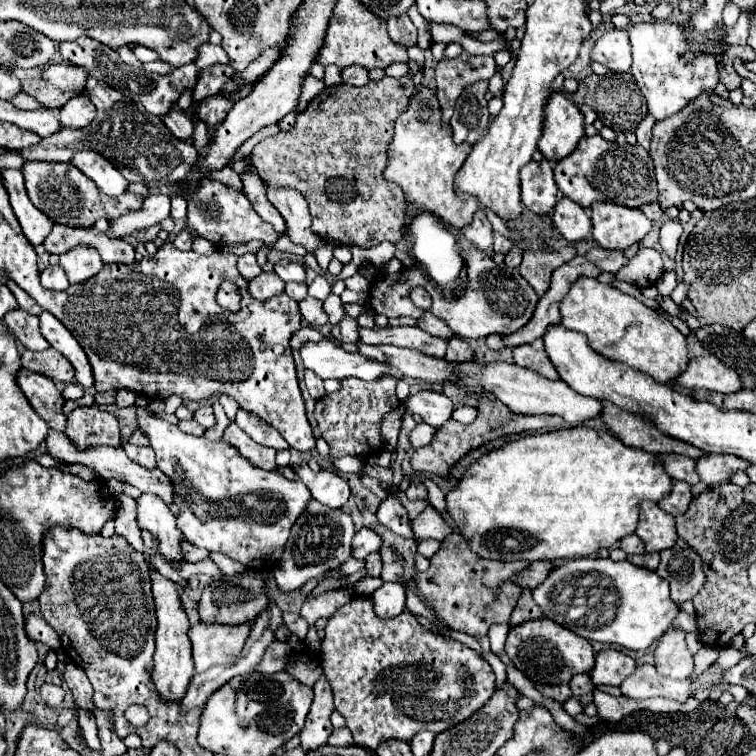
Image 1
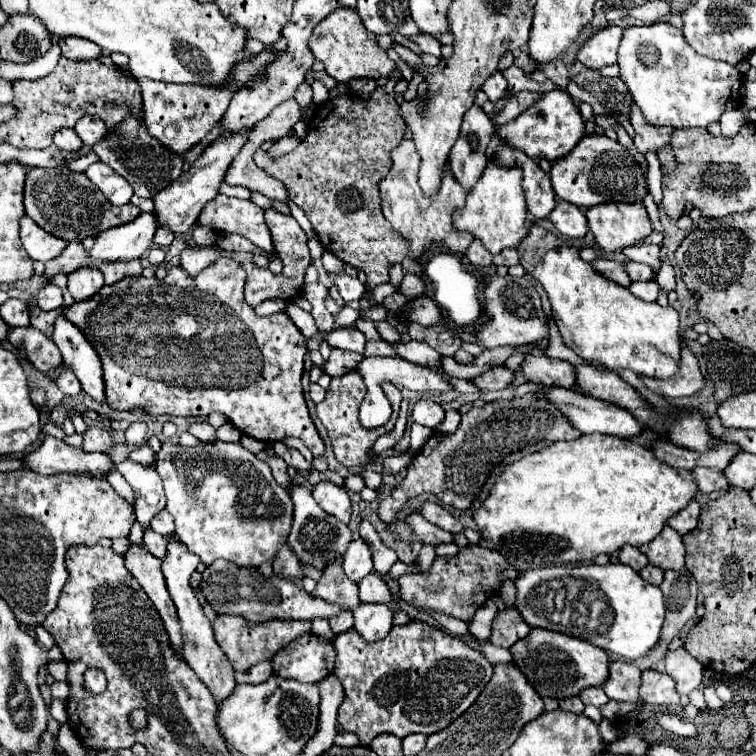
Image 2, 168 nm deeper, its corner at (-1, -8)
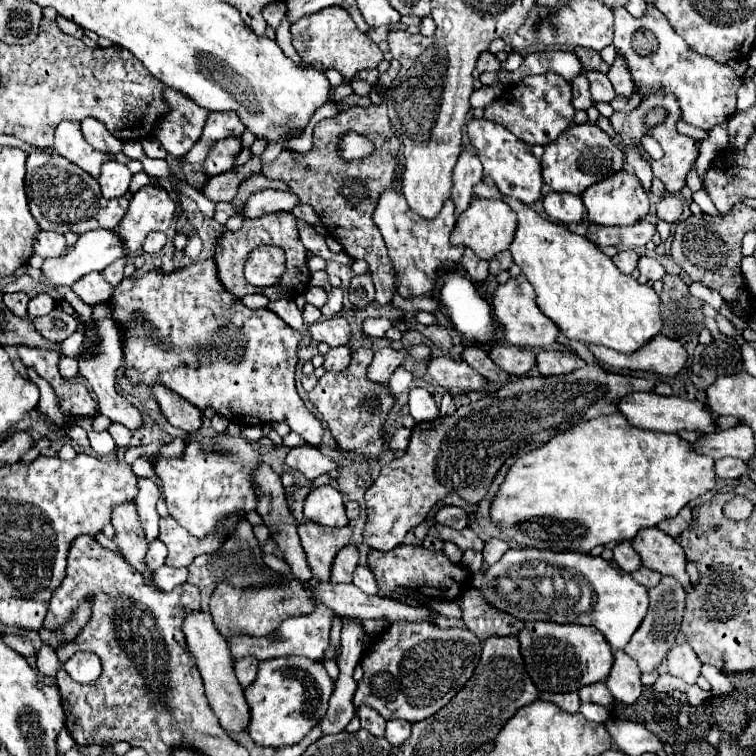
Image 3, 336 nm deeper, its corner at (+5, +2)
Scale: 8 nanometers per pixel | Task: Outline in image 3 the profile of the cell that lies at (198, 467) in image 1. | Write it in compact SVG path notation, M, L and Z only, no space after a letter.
M230 425L226 429L226 433L218 435L216 439L192 439L188 445L186 445L186 453L184 457L178 457L178 459L160 459L156 463L156 475L160 477L162 481L162 489L164 489L164 497L166 497L166 505L168 505L168 513L186 529L190 531L192 535L196 537L204 537L208 535L210 531L216 529L218 523L220 529L230 535L234 523L238 519L246 519L246 513L250 509L256 507L256 495L252 493L252 469L248 469L248 465L258 465L260 463L260 455L258 451L252 449L250 443L246 443L242 437L240 437L240 427L236 425Z

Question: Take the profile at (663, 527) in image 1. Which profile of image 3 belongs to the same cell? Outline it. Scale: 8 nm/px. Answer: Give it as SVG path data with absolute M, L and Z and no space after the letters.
M642 529L634 541L632 547L642 559L642 565L658 571L660 575L674 577L682 587L690 585L688 573L686 573L686 555L680 543L666 533L660 533L660 529Z

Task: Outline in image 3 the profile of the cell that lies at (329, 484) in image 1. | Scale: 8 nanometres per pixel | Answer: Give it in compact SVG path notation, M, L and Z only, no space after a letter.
M332 485L316 487L310 491L310 495L304 499L304 515L308 521L314 521L324 527L346 527L348 525L342 495Z

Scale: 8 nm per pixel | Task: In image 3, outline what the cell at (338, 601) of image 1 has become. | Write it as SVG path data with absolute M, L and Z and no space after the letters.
M306 521L298 525L298 535L308 555L308 563L312 565L312 571L316 573L316 577L320 577L320 581L328 581L332 557L336 557L336 553L348 545L352 529L324 529L312 521Z

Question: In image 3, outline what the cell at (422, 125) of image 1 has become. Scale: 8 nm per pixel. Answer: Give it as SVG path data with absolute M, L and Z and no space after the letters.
M390 187L388 191L382 193L382 197L376 205L374 223L386 241L388 257L390 257L390 261L394 265L394 273L398 277L396 289L404 299L430 295L438 283L440 271L456 267L462 259L464 249L450 245L450 233L456 225L456 213L452 209L452 199L448 199L444 203L444 209L438 213L436 219L424 221L422 217L416 217L416 213L412 213L412 209L408 209L402 191L396 191Z

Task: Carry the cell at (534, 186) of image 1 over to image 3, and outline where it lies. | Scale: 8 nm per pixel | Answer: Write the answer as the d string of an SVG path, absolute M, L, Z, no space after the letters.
M470 119L468 121L468 135L470 143L476 149L476 155L480 157L484 165L484 179L498 185L502 195L520 199L522 203L536 203L540 201L540 189L542 189L542 175L540 175L540 161L532 155L532 147L520 139L514 137L504 125L498 125L488 119Z

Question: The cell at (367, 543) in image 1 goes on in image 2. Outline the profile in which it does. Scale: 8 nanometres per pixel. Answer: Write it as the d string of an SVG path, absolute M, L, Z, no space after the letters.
M362 539L352 541L350 547L348 547L348 551L346 551L346 555L344 555L342 567L344 567L344 573L354 583L358 583L360 579L364 579L372 571L372 553L370 553L370 547Z

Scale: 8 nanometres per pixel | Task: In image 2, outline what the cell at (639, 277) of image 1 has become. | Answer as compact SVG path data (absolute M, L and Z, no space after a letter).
M634 245L634 247L628 247L624 251L626 259L630 261L638 261L638 263L646 263L648 267L652 267L656 273L660 271L660 247L658 245Z

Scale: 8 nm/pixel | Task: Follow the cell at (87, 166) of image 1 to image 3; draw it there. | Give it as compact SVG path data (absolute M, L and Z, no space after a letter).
M118 161L104 163L104 169L98 177L98 183L102 187L102 195L106 199L122 197L128 191L130 181L132 181L132 171L126 165L118 163Z

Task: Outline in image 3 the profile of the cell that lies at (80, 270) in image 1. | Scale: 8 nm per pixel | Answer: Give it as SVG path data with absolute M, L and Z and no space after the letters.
M90 273L72 285L72 291L86 303L86 305L104 305L110 301L114 287L104 281L100 273Z

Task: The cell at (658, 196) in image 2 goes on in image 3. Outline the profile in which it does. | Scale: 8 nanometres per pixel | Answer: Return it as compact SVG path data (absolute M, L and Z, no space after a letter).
M624 7L614 9L614 45L620 55L626 57L632 73L632 81L642 97L648 93L674 93L678 97L682 117L686 123L700 129L712 129L726 123L736 113L736 91L742 81L728 65L720 65L710 57L700 57L696 51L684 45L682 37L670 29L668 19L658 9L648 9L642 19L634 19Z

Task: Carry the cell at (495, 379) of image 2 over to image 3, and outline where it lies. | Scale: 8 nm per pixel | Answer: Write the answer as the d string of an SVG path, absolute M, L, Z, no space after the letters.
M492 347L490 351L492 361L500 365L500 369L512 373L512 375L526 375L536 365L536 353L530 349L518 349L518 347Z

